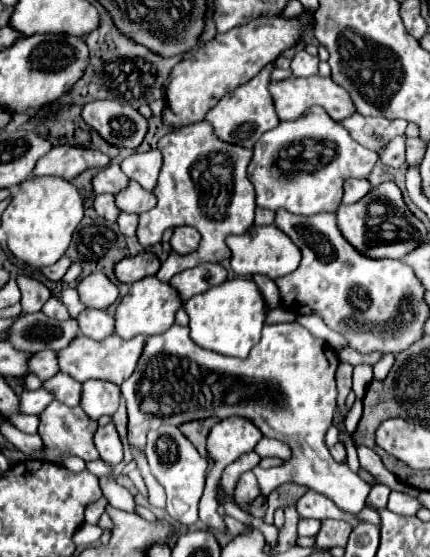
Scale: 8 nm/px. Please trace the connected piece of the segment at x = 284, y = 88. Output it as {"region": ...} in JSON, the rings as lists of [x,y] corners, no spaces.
{"region":[[[291,76],[281,82],[271,82],[269,92],[273,96],[273,106],[275,106],[279,120],[297,120],[311,106],[325,108],[325,112],[333,120],[339,120],[339,122],[355,112],[355,106],[351,102],[351,98],[347,96],[347,92],[343,92],[343,88],[339,84],[335,84],[331,78],[323,78],[323,76],[309,76],[309,78]]]}

